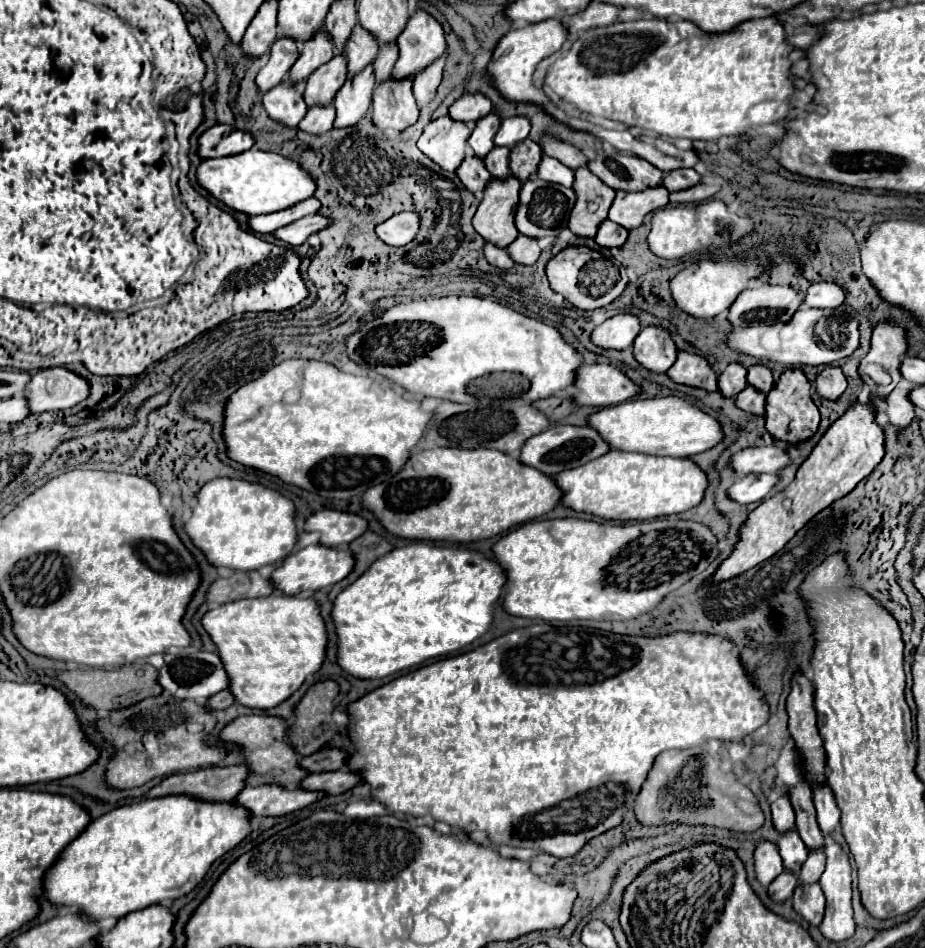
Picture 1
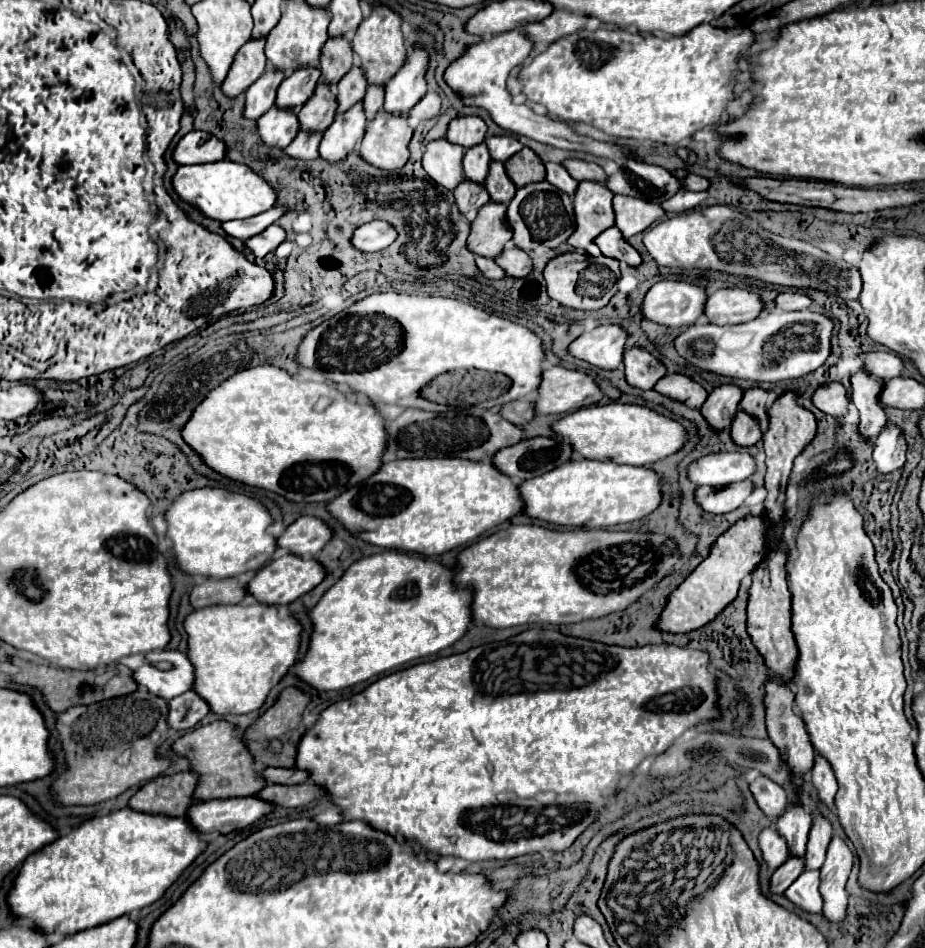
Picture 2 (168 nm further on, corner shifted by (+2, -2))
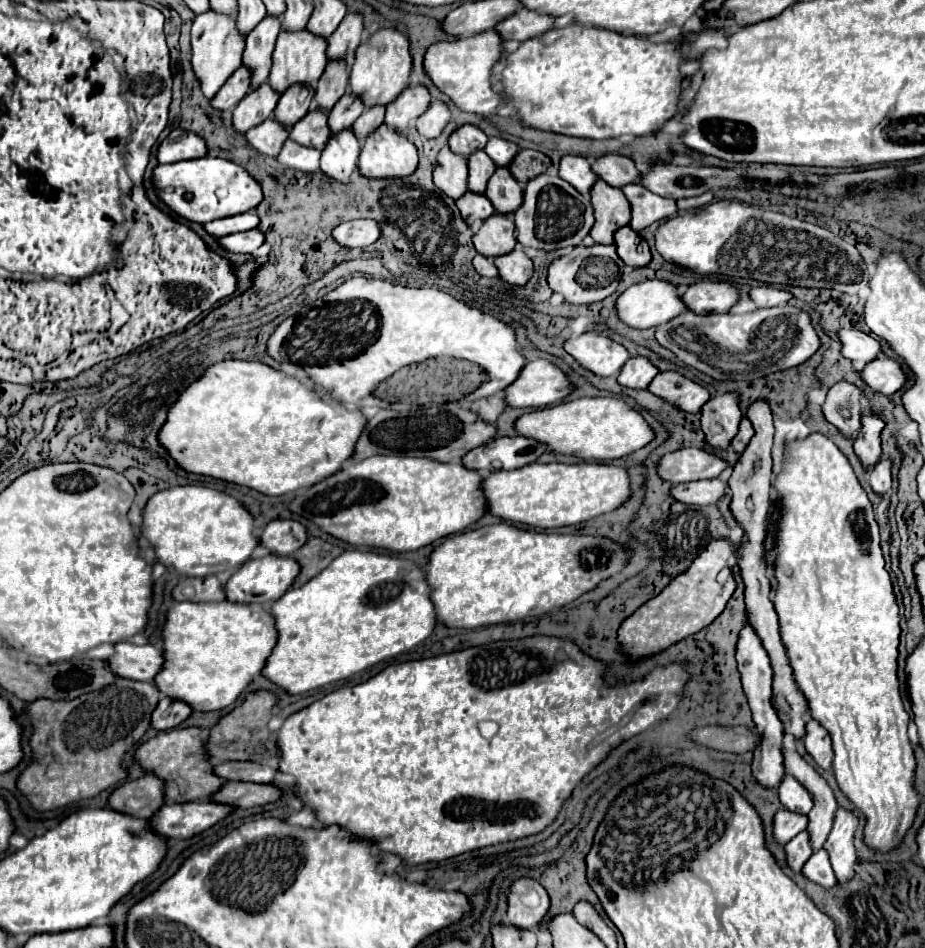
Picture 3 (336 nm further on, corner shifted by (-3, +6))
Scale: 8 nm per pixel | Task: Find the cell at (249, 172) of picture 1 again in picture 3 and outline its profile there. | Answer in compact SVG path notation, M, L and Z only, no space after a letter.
M201 157L201 159L191 159L191 161L179 161L171 165L157 165L153 169L153 187L157 189L157 197L177 215L185 217L191 223L207 223L223 217L233 217L239 213L247 213L255 209L263 195L261 195L261 185L239 165L227 161L227 159L213 159L213 157Z

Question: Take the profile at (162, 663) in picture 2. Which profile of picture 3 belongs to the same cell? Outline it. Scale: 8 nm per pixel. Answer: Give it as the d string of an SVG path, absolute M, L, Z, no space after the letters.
M125 641L115 643L115 653L107 659L109 669L125 679L151 681L163 665L161 649L153 645L131 645Z

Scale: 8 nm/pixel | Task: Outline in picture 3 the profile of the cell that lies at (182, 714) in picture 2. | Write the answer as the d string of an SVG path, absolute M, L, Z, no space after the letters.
M161 697L155 711L151 713L151 727L155 727L157 731L167 731L177 727L181 721L185 721L189 717L191 709L187 703L183 701L175 701L169 697Z

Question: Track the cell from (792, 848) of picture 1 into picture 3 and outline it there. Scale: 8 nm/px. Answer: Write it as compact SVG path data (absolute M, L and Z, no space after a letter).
M785 775L781 779L781 783L779 783L779 799L781 799L785 809L795 811L795 813L803 813L803 815L807 815L811 811L811 807L813 807L809 791L791 775Z

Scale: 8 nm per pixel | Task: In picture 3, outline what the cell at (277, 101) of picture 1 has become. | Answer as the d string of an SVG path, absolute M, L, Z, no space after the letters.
M267 119L261 125L253 127L251 131L247 131L245 141L249 143L249 147L253 147L255 151L259 151L261 155L267 157L277 157L285 139L287 139L287 131L283 125L279 125L275 119Z

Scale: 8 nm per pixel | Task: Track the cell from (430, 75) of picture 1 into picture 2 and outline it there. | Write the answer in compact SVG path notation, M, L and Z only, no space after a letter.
M426 93L422 97L422 101L418 101L412 109L410 109L410 117L416 119L432 119L436 117L440 111L440 97L436 93Z

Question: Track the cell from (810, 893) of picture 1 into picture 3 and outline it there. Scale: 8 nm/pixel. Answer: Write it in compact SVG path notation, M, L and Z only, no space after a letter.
M819 849L809 857L809 861L803 865L803 873L811 881L815 881L817 885L821 885L825 889L829 889L829 887L833 887L837 883L835 871L833 871L833 867L829 863L829 855L827 855L825 849Z

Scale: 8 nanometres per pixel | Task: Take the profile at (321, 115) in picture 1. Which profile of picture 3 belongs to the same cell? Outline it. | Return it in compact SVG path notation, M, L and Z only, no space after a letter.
M287 139L283 143L283 149L281 149L277 161L295 171L315 173L315 171L319 171L319 157L321 157L321 153L317 149L307 149L307 147L301 147L299 143L293 143L291 139Z

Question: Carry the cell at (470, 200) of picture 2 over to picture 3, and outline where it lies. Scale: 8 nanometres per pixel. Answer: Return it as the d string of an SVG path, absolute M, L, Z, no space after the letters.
M467 191L459 201L457 201L457 207L461 211L461 217L465 219L465 223L469 227L473 227L475 223L479 221L485 221L487 217L491 217L495 213L491 201L485 197L485 195L477 195L477 193L471 193Z

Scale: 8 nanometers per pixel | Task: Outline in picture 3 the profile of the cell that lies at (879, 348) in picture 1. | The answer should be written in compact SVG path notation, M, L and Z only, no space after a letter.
M875 415L863 417L863 427L855 437L855 455L859 457L865 469L875 467L877 461L881 459L881 439L879 439L881 429L883 429L883 421L879 417Z

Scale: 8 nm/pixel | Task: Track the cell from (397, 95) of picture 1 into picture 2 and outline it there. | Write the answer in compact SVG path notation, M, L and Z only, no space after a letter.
M380 111L366 127L360 155L370 165L386 171L402 169L408 159L410 137L412 129L406 115L386 115L386 111Z

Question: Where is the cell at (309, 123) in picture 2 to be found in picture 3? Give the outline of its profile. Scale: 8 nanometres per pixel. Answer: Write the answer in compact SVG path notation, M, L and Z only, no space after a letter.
M311 111L305 119L293 125L289 139L303 145L323 151L329 139L329 127L327 127L327 113L323 111Z

